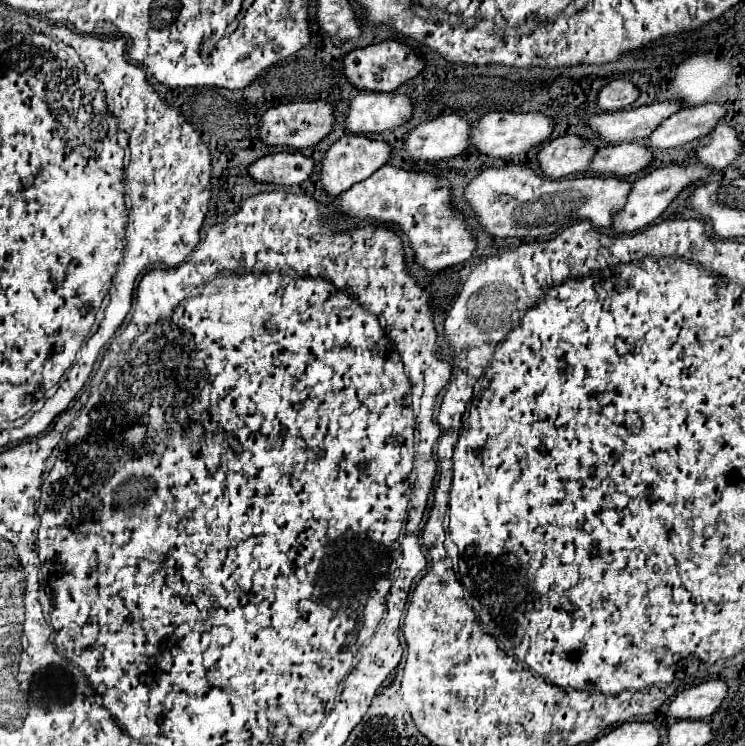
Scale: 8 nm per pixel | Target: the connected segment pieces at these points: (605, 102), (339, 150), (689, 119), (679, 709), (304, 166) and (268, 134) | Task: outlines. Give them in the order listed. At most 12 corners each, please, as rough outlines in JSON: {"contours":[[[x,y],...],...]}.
{"contours":[[[614,80],[600,90],[604,112],[628,108],[640,90],[628,80]],[[344,136],[324,156],[322,186],[350,190],[388,164],[384,140]],[[720,104],[684,108],[650,136],[664,150],[706,138],[724,118]],[[708,680],[670,700],[670,720],[702,720],[720,710],[728,684]],[[300,152],[256,160],[250,176],[280,186],[302,184],[314,160]],[[322,100],[270,108],[262,140],[310,148],[334,130],[334,106]]]}

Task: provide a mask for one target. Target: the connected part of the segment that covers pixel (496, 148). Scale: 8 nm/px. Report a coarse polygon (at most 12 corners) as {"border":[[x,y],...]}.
{"border":[[490,112],[472,124],[486,156],[520,156],[550,140],[546,114]]}

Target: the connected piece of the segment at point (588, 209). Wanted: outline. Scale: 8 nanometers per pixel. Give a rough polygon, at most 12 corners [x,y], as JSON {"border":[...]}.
{"border":[[510,164],[464,190],[498,238],[612,228],[632,190],[616,176],[548,178]]}

